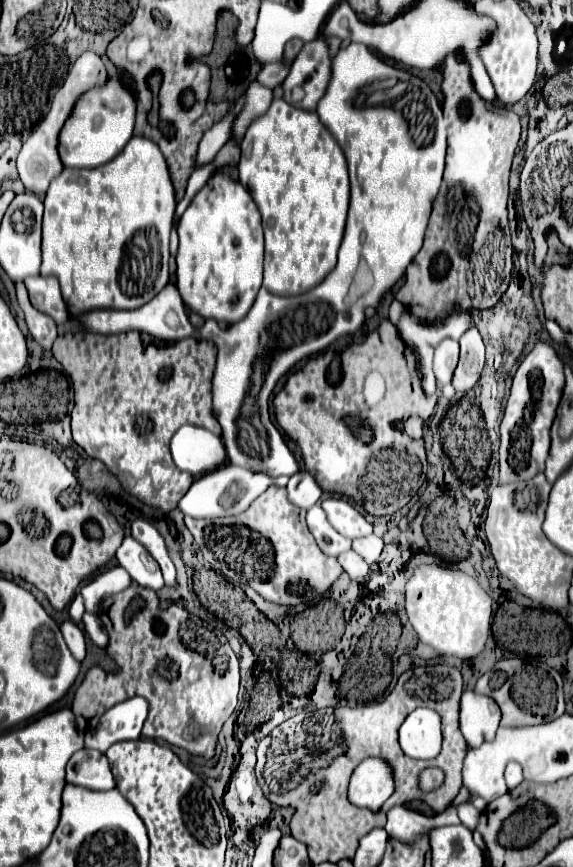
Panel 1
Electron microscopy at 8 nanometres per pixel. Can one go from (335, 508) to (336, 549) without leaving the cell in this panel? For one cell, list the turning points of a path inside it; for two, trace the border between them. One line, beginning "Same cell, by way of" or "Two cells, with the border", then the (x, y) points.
Two cells, with the border (321, 502), (328, 521), (334, 526), (334, 529), (339, 531), (344, 537), (352, 540)

